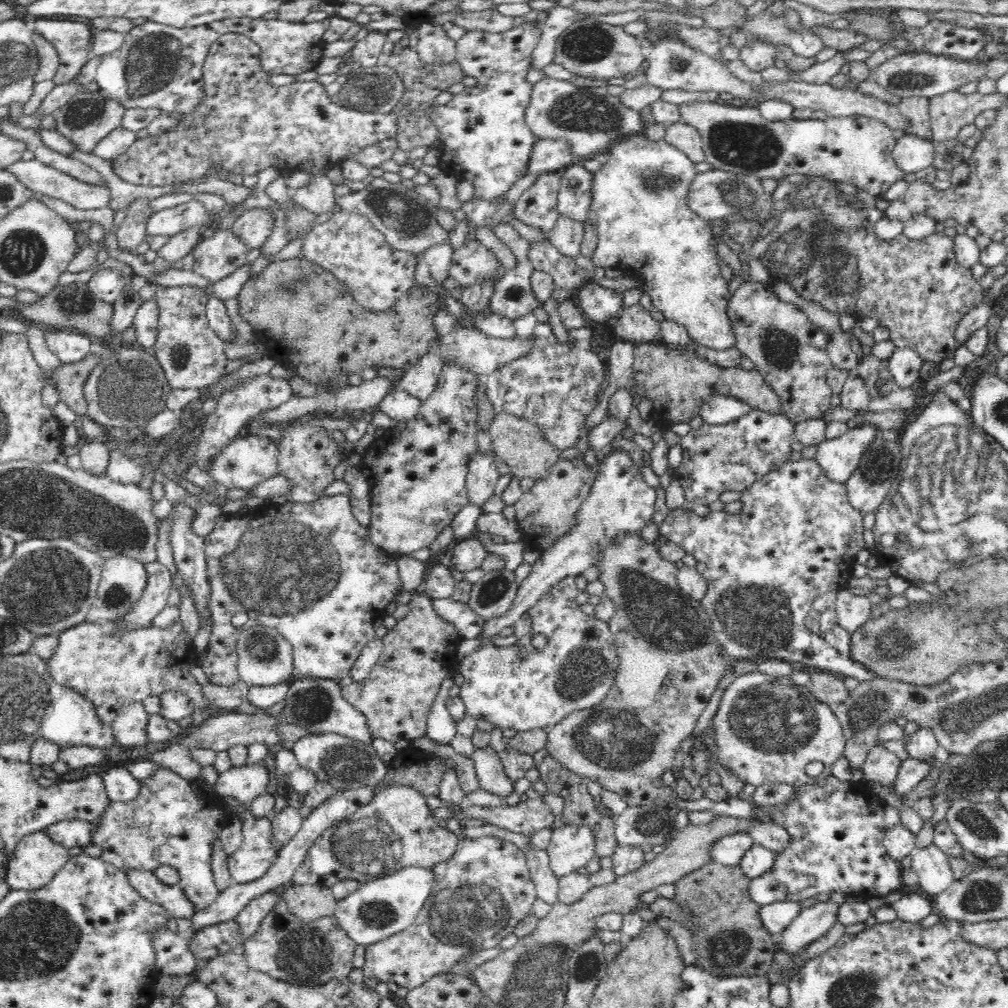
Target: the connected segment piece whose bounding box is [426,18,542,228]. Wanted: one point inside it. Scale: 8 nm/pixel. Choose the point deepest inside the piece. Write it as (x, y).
(485, 139)

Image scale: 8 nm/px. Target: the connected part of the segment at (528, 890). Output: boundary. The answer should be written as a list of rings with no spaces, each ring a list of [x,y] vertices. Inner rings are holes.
[[[487,835],[461,840],[454,856],[431,870],[434,887],[414,924],[389,939],[366,947],[362,968],[364,978],[373,978],[378,983],[393,982],[412,990],[433,976],[450,972],[460,959],[482,949],[498,947],[503,938],[512,934],[524,919],[534,913],[532,906],[537,899],[537,890],[528,869],[528,860],[525,852],[521,852],[512,842]]]

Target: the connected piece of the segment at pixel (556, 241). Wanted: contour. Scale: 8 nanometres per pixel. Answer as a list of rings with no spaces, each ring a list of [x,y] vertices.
[[[561,214],[556,227],[549,234],[549,240],[564,256],[576,257],[581,254],[585,236],[585,223]]]

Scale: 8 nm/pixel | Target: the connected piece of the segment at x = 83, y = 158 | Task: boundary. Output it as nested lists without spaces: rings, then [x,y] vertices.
[[[77,150],[76,152],[70,152],[70,154],[64,155],[86,165],[91,164],[91,166],[102,175],[110,191],[107,206],[113,211],[120,210],[120,208],[124,208],[124,206],[132,205],[136,199],[148,199],[151,201],[154,198],[164,196],[164,194],[174,194],[174,185],[142,186],[120,179],[120,177],[116,176],[116,173],[114,173],[112,163],[109,160],[104,160],[96,156],[93,152],[87,153]]]

